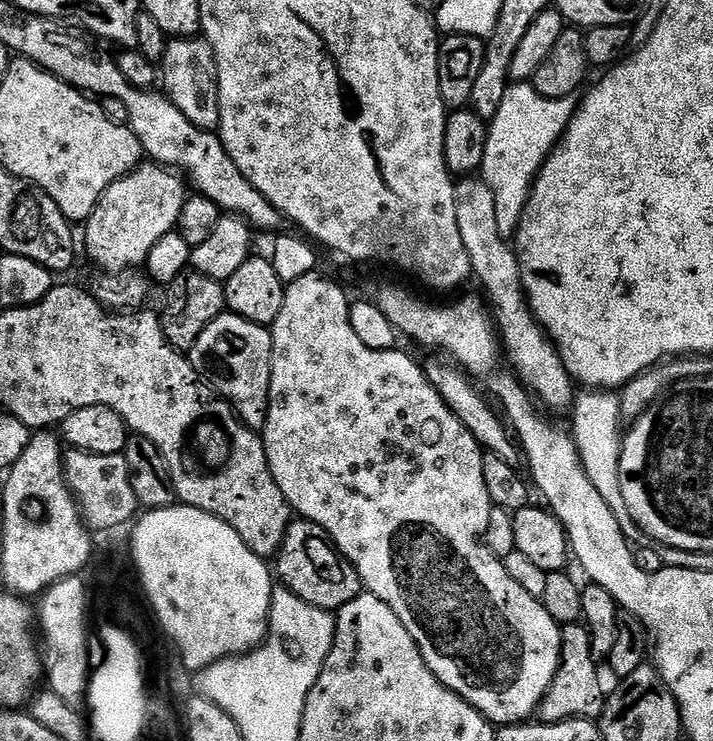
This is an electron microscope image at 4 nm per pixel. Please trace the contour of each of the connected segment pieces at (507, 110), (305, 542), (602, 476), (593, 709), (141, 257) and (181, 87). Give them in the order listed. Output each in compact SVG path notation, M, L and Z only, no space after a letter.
M516 82L506 90L502 107L494 114L488 126L486 158L480 172L482 179L494 190L494 210L498 217L498 234L508 238L515 233L524 213L528 197L532 195L532 183L540 168L548 160L553 148L559 144L576 112L577 101L573 97L542 98L531 83Z
M303 518L293 519L289 524L280 553L274 558L274 572L279 583L302 598L302 602L310 602L310 606L318 606L330 613L358 598L362 591L356 567L344 559L322 526Z
M584 390L575 397L570 409L572 424L570 431L576 443L576 453L580 456L582 466L586 470L586 478L594 482L594 490L602 494L606 506L618 518L618 526L622 526L622 534L633 545L645 543L646 537L641 528L632 520L630 510L622 498L622 478L620 477L620 449L622 447L622 421L620 418L620 398L612 390Z
M583 623L565 624L560 633L560 665L554 674L554 682L550 682L550 690L542 698L538 709L538 720L541 724L557 724L563 720L590 720L595 721L604 711L606 688L600 685L598 661L592 656L590 634Z
M157 162L141 163L139 168L109 186L88 215L82 244L88 247L89 258L104 274L127 273L147 265L150 250L158 238L174 231L189 195L189 185L173 169Z
M172 38L162 61L162 88L169 100L198 126L207 132L216 132L220 126L218 102L218 66L216 55L203 38Z

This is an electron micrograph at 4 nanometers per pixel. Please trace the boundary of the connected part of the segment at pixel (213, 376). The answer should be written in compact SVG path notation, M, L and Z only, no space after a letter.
M223 311L202 334L198 334L198 342L194 342L190 353L194 370L205 377L209 384L231 404L247 428L263 429L264 419L268 413L268 399L270 398L270 370L272 369L272 333L265 325L255 324L246 318L230 311Z

